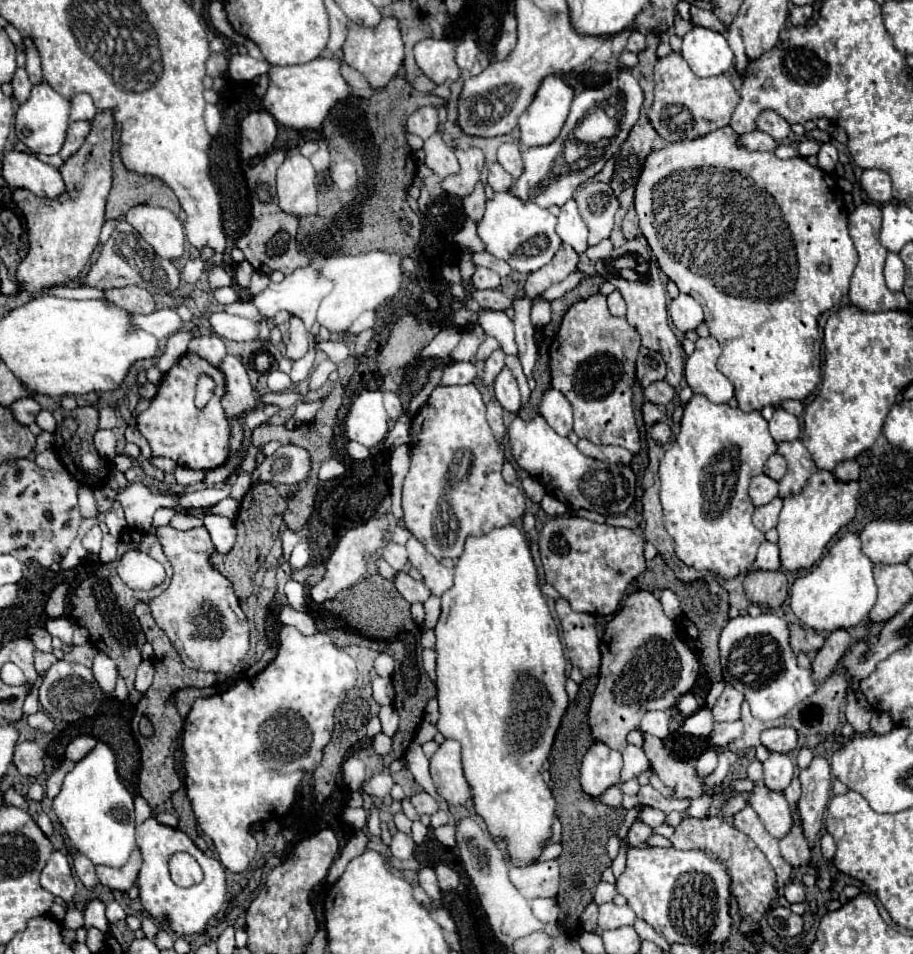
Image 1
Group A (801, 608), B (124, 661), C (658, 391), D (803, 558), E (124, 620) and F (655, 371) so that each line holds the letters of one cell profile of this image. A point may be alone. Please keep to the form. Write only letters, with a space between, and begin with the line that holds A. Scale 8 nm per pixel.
A
B E
C
D
F

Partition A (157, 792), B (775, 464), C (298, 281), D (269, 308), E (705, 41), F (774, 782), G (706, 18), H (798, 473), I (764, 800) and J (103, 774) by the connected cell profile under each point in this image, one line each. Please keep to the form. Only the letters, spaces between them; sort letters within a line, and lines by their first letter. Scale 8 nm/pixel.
A
B
C D
E
F
G
H
I
J

